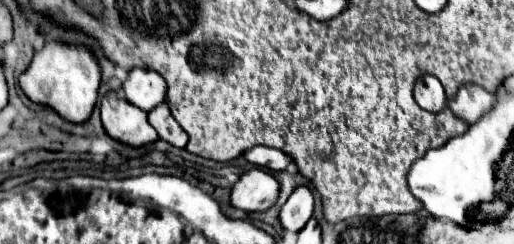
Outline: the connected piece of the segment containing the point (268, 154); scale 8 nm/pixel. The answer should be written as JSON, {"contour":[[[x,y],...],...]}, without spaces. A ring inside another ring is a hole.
{"contour":[[[254,146],[244,152],[244,158],[252,162],[254,166],[268,168],[268,170],[286,170],[286,172],[298,172],[298,166],[294,160],[290,160],[290,154],[270,148],[270,146]]]}

